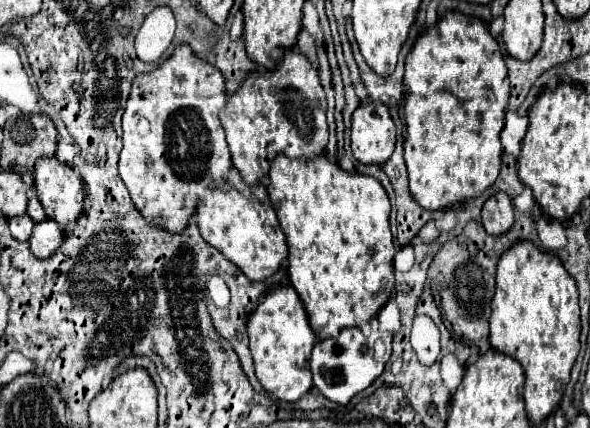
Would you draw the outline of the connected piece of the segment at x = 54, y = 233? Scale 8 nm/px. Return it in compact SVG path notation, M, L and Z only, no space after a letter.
M50 219L34 225L34 231L28 239L30 251L38 259L52 257L58 251L58 247L62 245L62 241L64 241L64 231L58 225L54 225L54 221L50 221Z

